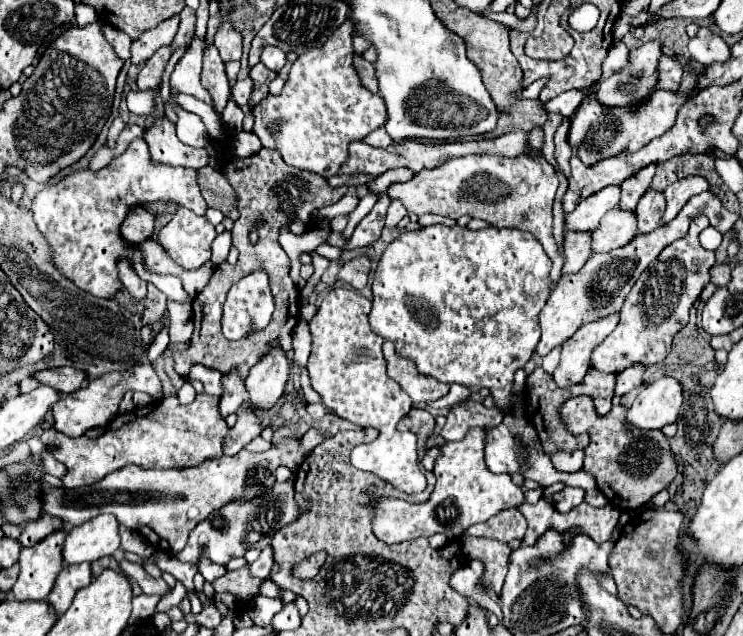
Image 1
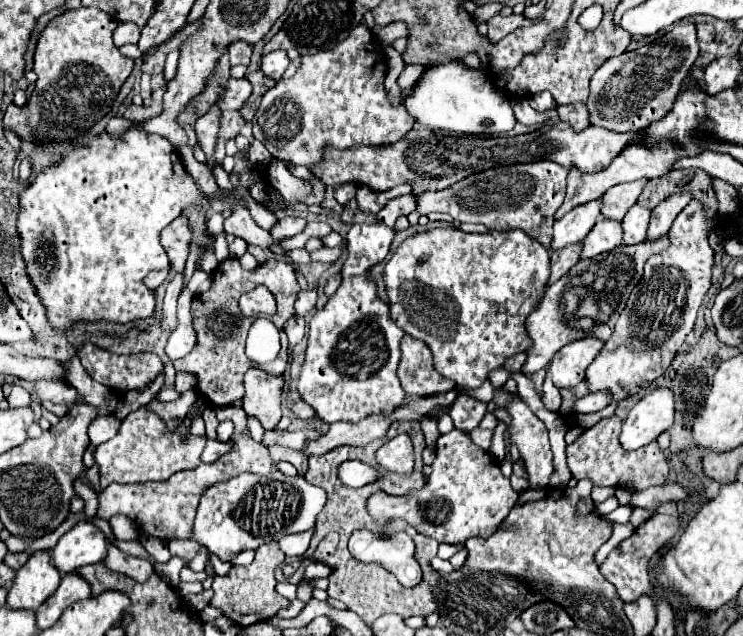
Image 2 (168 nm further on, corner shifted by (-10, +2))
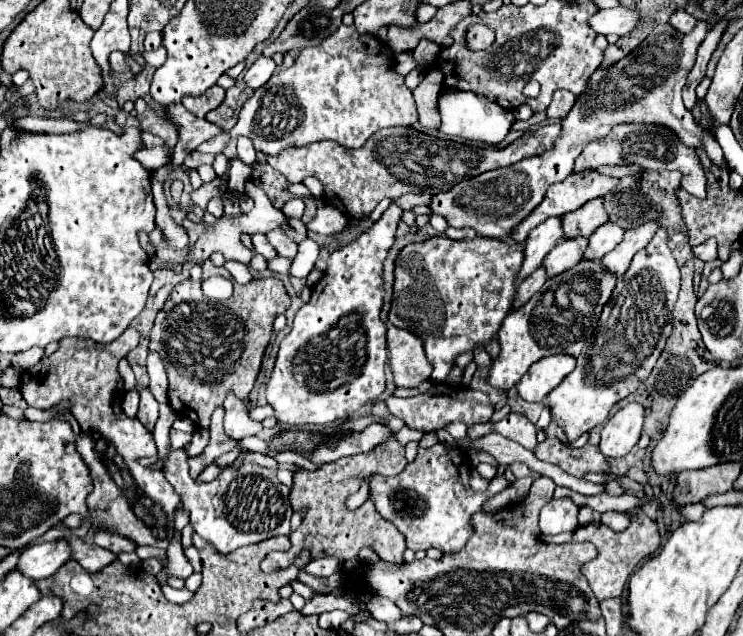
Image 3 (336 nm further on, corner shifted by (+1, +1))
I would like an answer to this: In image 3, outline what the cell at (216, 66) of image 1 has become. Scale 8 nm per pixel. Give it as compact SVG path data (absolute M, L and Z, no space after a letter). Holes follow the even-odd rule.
M166 145L154 147L154 149L140 149L136 153L136 159L140 159L140 163L144 163L144 167L148 167L150 171L156 171L168 163L170 149Z

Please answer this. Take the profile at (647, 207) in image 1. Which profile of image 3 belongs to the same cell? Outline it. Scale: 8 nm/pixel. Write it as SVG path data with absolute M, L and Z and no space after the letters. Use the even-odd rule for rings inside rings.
M604 223L588 237L588 247L584 251L584 261L600 261L622 241L624 229L616 223Z

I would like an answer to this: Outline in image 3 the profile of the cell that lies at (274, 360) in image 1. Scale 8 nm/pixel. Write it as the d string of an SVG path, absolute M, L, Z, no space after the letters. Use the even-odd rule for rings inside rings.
M232 393L224 399L224 433L228 433L230 439L244 439L250 435L258 435L262 431L262 423L252 421L248 417L248 407L242 399L234 397Z

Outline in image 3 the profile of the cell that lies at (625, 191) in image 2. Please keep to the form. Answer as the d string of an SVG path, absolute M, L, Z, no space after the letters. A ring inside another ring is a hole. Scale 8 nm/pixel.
M592 199L588 203L584 203L580 209L566 213L562 217L562 231L564 231L566 239L578 237L578 231L582 237L588 237L592 231L596 231L606 221L608 221L608 217L602 207L602 199Z

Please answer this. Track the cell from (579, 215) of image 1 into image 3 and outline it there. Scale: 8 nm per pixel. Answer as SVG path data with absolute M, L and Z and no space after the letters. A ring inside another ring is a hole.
M560 217L546 219L536 229L530 231L526 243L524 243L524 265L520 267L520 275L516 275L516 281L524 281L532 271L540 267L540 261L546 257L546 253L562 239L560 229Z

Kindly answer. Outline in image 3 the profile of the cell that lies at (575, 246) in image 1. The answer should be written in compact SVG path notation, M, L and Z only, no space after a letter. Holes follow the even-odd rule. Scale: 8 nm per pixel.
M544 267L536 269L530 277L526 277L520 285L518 285L518 291L516 291L516 299L512 301L512 309L516 307L522 307L524 303L528 303L528 299L540 291L540 287L546 283L546 273L544 273Z

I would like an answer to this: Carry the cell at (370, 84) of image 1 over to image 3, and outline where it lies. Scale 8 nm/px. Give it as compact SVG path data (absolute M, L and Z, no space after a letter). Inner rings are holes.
M400 53L395 57L394 71L405 77L418 64L412 55L408 53Z

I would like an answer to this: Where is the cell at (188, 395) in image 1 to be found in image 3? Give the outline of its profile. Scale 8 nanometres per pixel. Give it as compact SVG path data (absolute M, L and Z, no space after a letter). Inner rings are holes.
M132 389L132 391L126 391L124 397L122 397L122 411L124 415L128 417L136 417L136 407L140 403L140 395Z

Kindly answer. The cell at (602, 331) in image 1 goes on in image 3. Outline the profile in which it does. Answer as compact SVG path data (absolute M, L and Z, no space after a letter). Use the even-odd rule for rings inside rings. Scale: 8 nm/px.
M570 355L544 357L526 371L516 385L516 391L524 401L540 403L546 399L548 391L552 391L552 387L556 387L574 367L576 359Z

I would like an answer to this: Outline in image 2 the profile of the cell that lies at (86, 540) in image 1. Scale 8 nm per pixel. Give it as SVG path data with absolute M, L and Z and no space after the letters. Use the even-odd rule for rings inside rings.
M79 522L61 536L51 552L55 568L63 574L87 564L103 562L107 556L107 536L91 522Z

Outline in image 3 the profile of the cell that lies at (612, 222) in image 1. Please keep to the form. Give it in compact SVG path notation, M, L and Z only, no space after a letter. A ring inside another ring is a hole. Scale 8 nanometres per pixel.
M586 237L562 239L542 261L546 275L554 277L554 275L560 275L560 273L572 269L576 263L580 263L580 257L582 257L586 245L588 245Z

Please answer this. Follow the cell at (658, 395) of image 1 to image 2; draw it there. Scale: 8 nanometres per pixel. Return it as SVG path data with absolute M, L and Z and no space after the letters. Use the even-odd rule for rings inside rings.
M655 388L633 406L627 420L623 422L619 440L623 448L637 450L655 440L665 430L669 430L673 422L675 422L673 390Z

